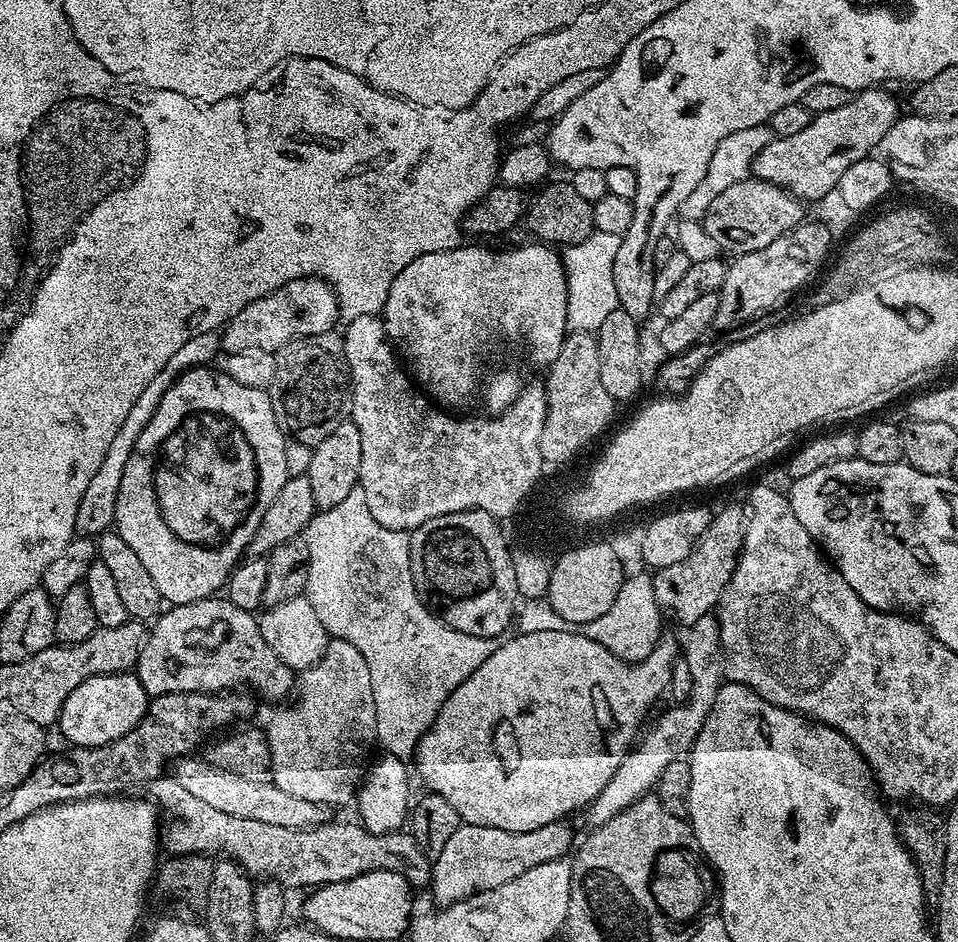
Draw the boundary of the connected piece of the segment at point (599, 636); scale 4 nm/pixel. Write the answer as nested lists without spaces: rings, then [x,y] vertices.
[[[648,570],[632,573],[625,577],[619,588],[614,605],[606,610],[606,614],[590,623],[580,626],[580,631],[591,641],[606,646],[623,663],[640,663],[653,653],[660,643],[662,633],[663,611],[654,596],[653,573]]]

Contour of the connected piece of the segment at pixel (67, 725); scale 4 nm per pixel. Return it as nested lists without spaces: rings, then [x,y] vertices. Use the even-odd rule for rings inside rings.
[[[115,672],[86,678],[82,686],[70,690],[70,698],[60,711],[58,729],[77,748],[101,748],[122,738],[140,722],[147,712],[150,697],[142,682],[132,672]]]

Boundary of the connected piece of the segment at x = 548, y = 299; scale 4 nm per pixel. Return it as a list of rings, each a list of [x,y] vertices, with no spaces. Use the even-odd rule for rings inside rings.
[[[543,242],[531,243],[520,244],[517,248],[504,248],[501,252],[495,252],[492,248],[464,248],[465,246],[443,248],[440,252],[422,254],[418,258],[414,258],[414,262],[410,262],[410,266],[406,266],[406,270],[402,270],[402,274],[398,274],[398,278],[394,278],[382,313],[384,329],[388,339],[392,341],[392,347],[402,357],[403,363],[406,365],[413,381],[437,405],[448,406],[451,400],[470,399],[475,394],[476,387],[480,384],[480,379],[484,376],[484,367],[487,366],[488,359],[491,358],[492,352],[498,351],[499,348],[521,348],[528,355],[530,363],[541,364],[541,366],[552,364],[554,358],[558,358],[558,350],[562,346],[566,333],[569,331],[568,275],[564,269],[565,261],[555,247]]]

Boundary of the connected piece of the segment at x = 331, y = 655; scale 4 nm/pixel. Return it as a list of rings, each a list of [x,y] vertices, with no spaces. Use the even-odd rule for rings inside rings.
[[[329,639],[319,662],[299,673],[294,699],[288,703],[280,706],[285,708],[278,709],[266,723],[272,759],[271,783],[276,784],[278,790],[286,790],[286,794],[294,794],[294,798],[306,798],[306,802],[329,806],[351,805],[364,779],[366,765],[373,755],[372,743],[375,742],[378,731],[370,669],[366,666],[366,658],[362,658],[358,651],[358,646],[350,646],[350,642],[345,640]]]

